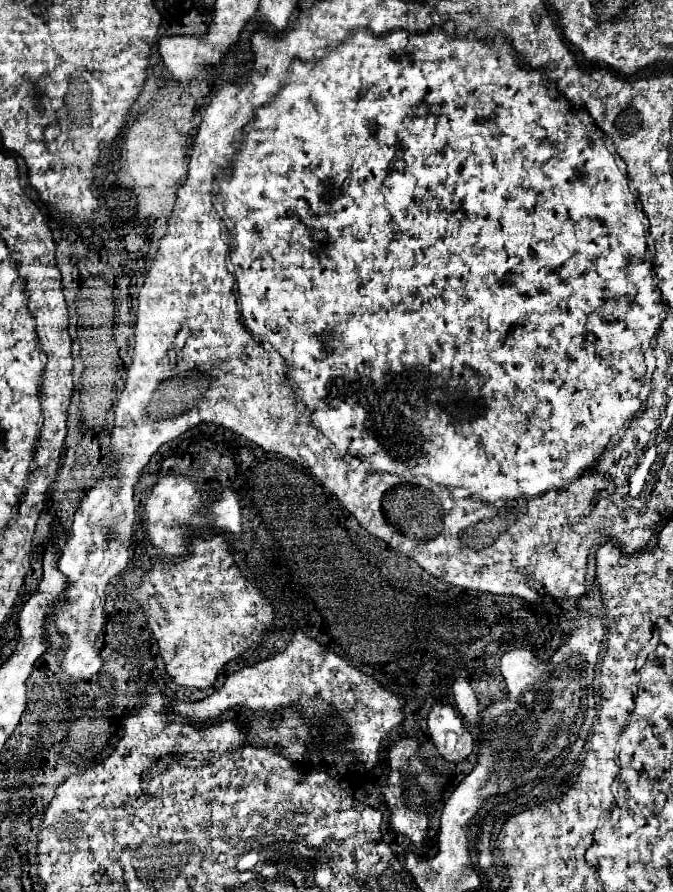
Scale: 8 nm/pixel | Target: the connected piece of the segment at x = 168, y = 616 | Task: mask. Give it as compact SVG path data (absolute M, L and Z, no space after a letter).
M213 536L211 540L195 538L191 542L191 552L185 560L157 562L143 578L143 584L133 590L141 608L151 622L153 636L159 644L159 652L167 666L169 676L179 686L187 688L209 688L213 686L219 670L243 650L257 644L265 630L271 630L273 608L259 588L255 588L237 568L229 546L223 536Z

